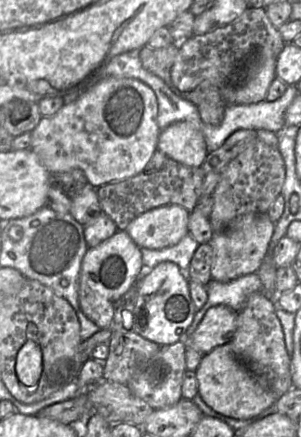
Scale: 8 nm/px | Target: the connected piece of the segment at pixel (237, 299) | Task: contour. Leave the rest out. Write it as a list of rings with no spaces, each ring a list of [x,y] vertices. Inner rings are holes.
[[[250,273],[229,282],[219,282],[212,279],[206,287],[208,293],[206,303],[201,309],[196,311],[191,325],[180,337],[180,341],[186,345],[189,344],[191,335],[208,309],[217,305],[226,305],[238,312],[243,308],[251,293],[263,291],[263,284],[257,273]]]

